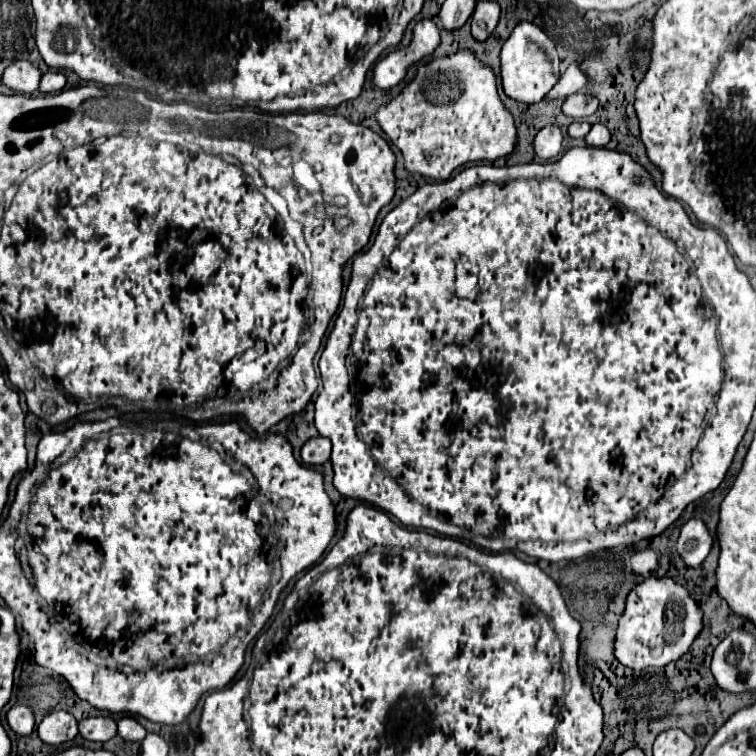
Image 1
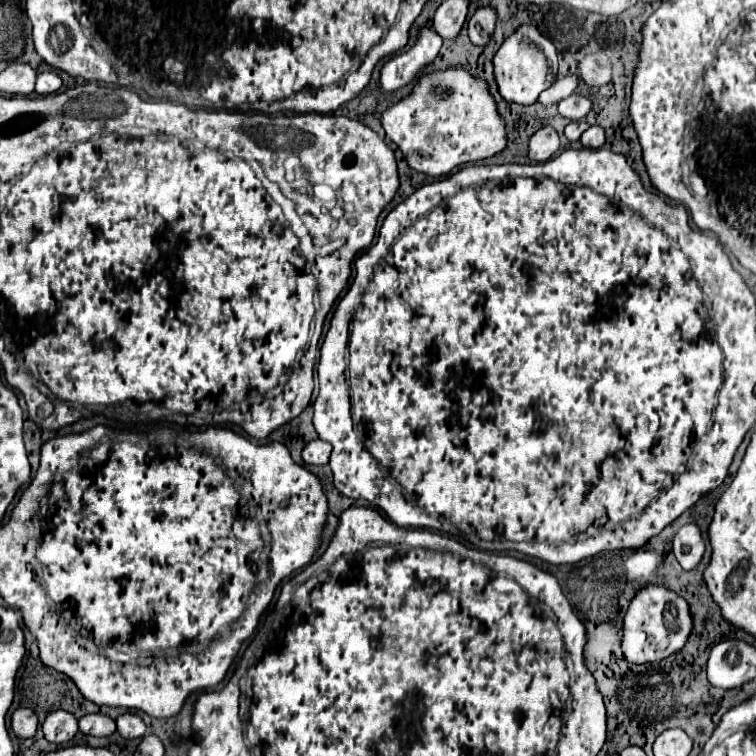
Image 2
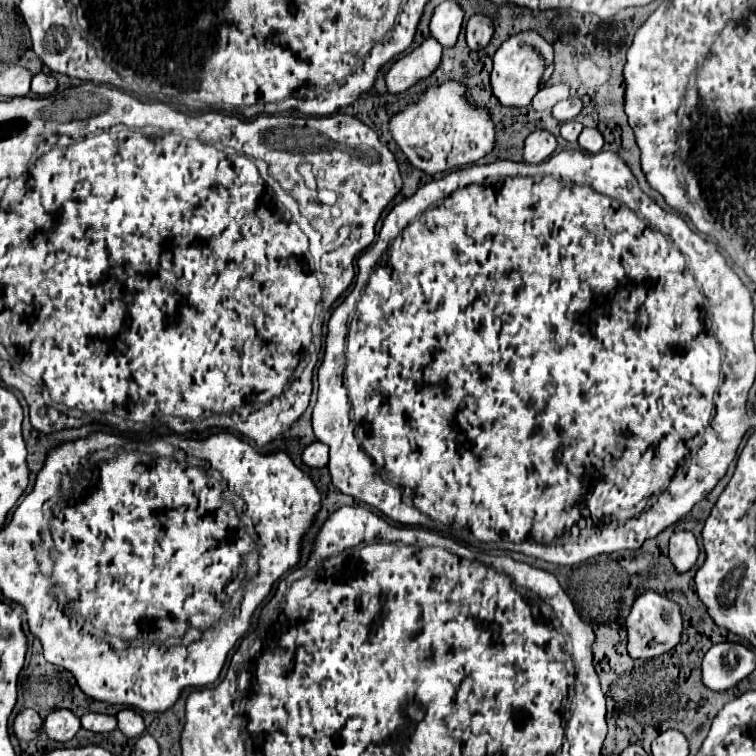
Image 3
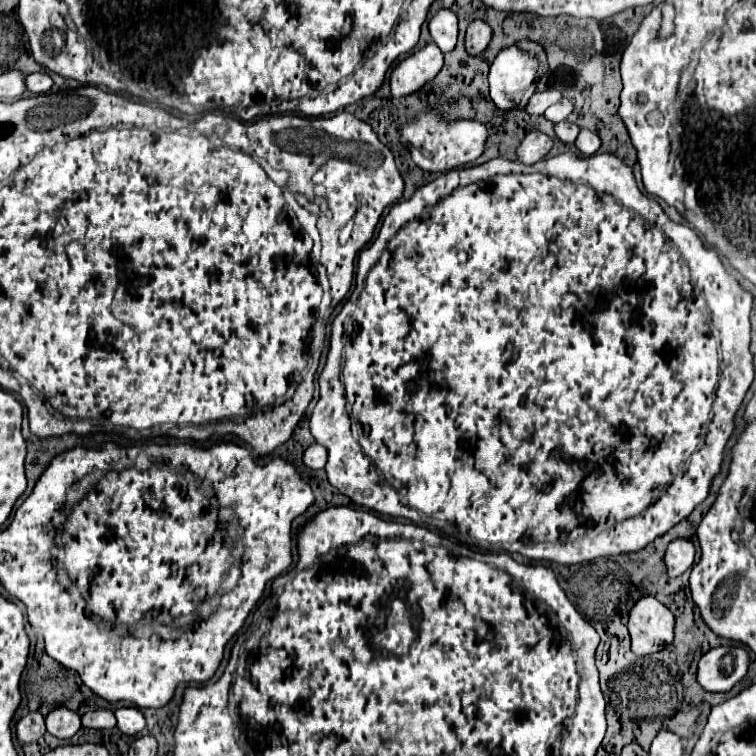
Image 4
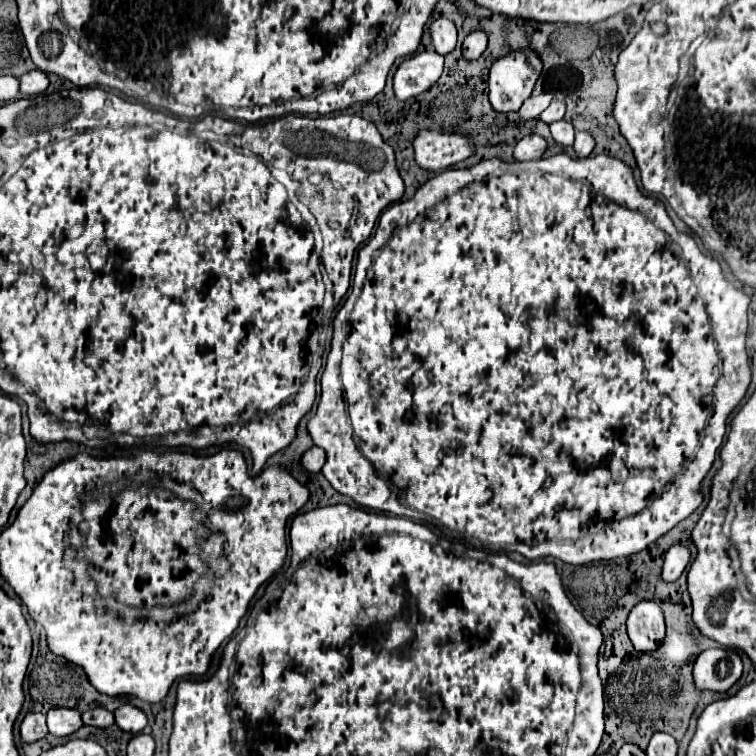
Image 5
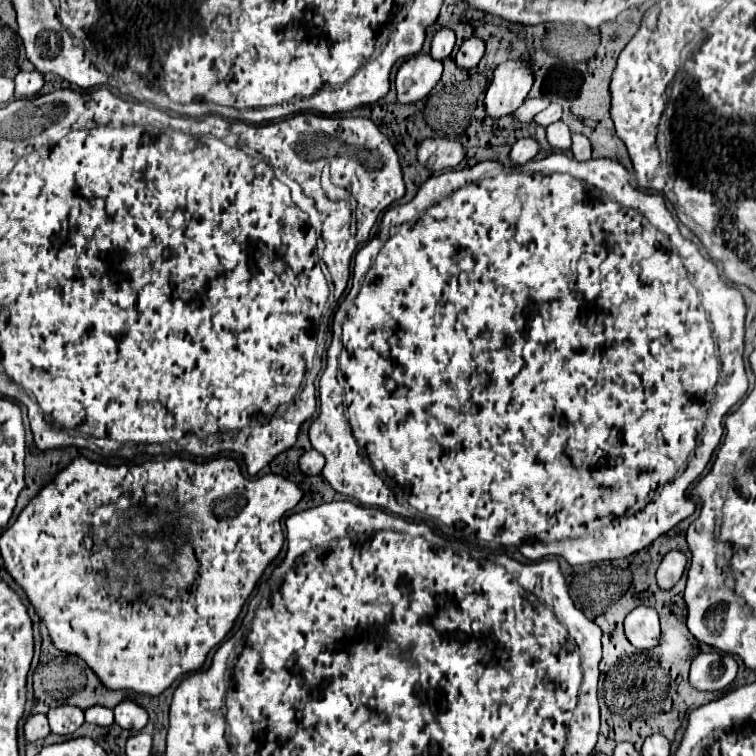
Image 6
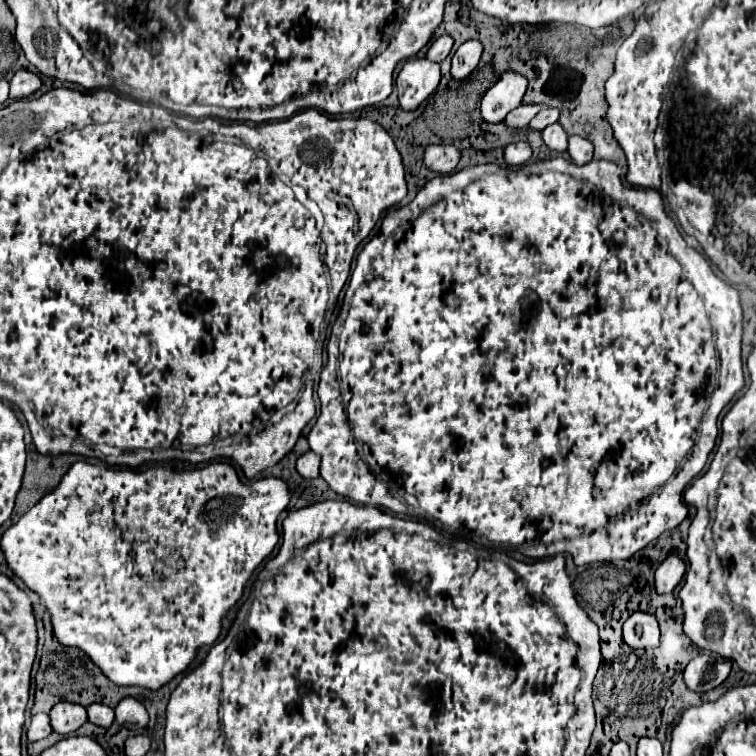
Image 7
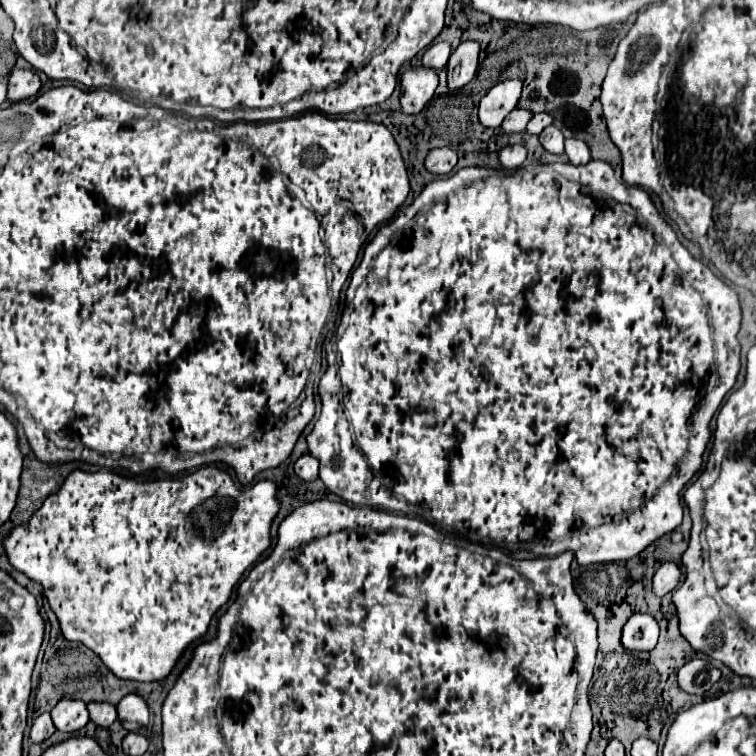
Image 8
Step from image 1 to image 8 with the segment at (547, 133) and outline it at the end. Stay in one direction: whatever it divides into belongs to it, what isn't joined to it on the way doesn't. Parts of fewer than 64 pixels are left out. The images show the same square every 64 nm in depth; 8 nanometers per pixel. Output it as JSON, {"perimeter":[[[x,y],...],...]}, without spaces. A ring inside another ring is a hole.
{"perimeter":[[[514,144],[514,146],[506,146],[500,150],[500,162],[504,168],[518,168],[522,166],[522,162],[526,160],[526,148],[522,144]]]}

